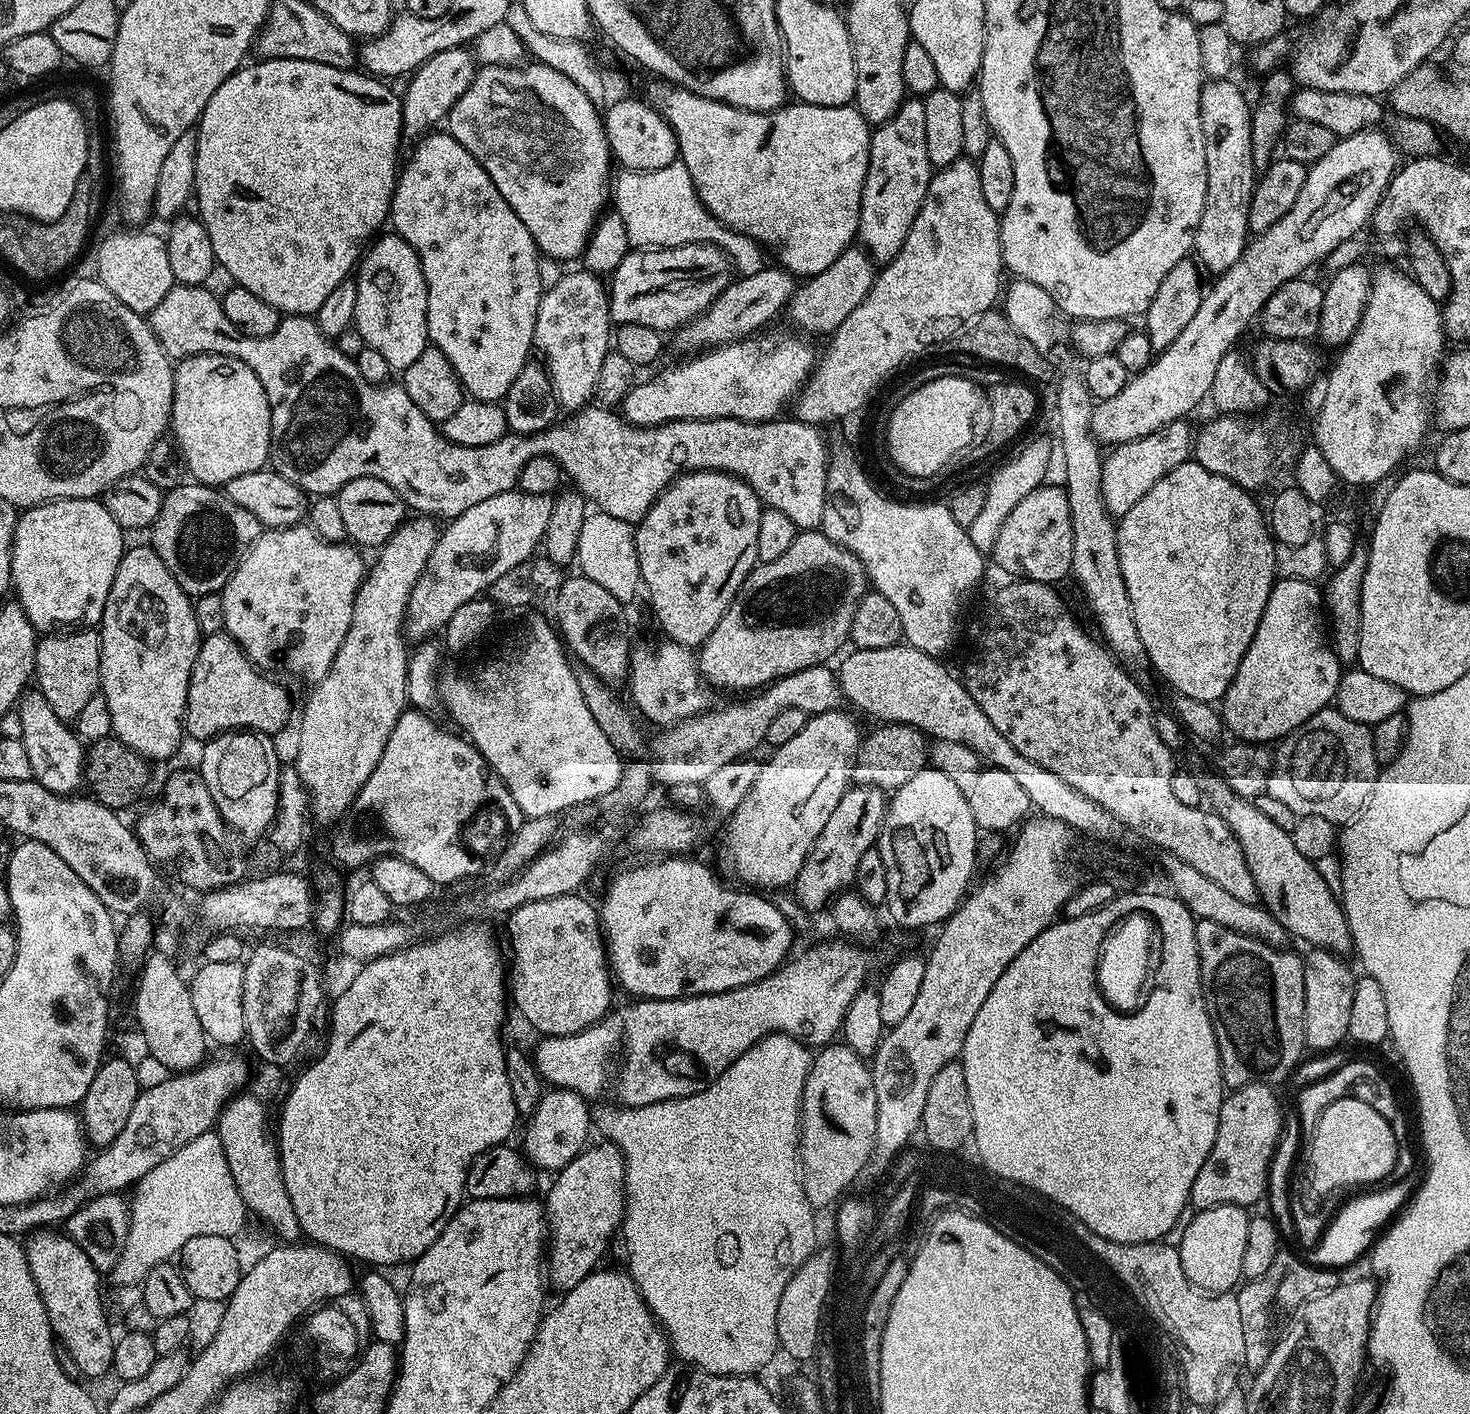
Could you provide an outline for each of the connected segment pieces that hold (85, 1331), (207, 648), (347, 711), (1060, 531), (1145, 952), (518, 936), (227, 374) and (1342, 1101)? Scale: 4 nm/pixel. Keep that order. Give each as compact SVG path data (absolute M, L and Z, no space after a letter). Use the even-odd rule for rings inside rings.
M52 1226L27 1233L23 1245L28 1274L34 1278L39 1303L50 1318L53 1337L70 1350L70 1358L78 1362L81 1377L109 1375L114 1358L114 1332L108 1329L108 1316L100 1297L102 1276L93 1257L71 1236Z
M227 632L203 637L198 658L194 658L194 670L190 670L184 715L185 733L199 742L207 742L223 732L251 730L277 734L282 731L288 724L292 704L288 701L287 690L272 680L275 679L271 675L254 667L248 655Z
M411 517L381 545L376 562L373 566L371 563L356 592L351 628L340 643L330 670L313 685L314 690L304 704L294 767L302 786L308 791L311 815L320 824L331 825L348 811L362 786L366 786L366 778L374 774L374 766L378 766L378 758L382 758L382 750L386 750L394 722L398 722L398 718L409 707L406 694L409 651L406 648L408 644L403 622L408 612L410 592L421 576L440 533L435 524L431 517Z
M1048 487L1034 489L1010 510L1002 530L998 530L990 556L1002 571L1012 575L1009 577L1055 585L1056 580L1067 577L1072 570L1072 519L1067 491L1063 487Z
M1132 908L1110 926L1108 933L1101 934L1096 944L1096 960L1092 960L1092 992L1096 992L1100 1004L1104 1004L1112 1016L1120 1016L1120 1020L1136 1020L1136 1016L1152 1004L1152 992L1156 992L1160 968L1164 968L1164 928L1160 928L1160 920L1156 920L1148 908Z
M583 895L555 896L554 898L542 898L534 902L526 902L518 906L514 911L507 913L508 920L508 948L512 951L510 956L510 1000L516 1003L518 1011L524 1015L524 1020L532 1028L537 1028L541 1037L549 1036L573 1036L576 1032L586 1030L591 1024L599 1022L603 1016L608 1015L612 1004L612 988L614 989L614 977L610 971L608 954L604 946L604 938L600 931L600 917L595 903L583 900Z
M222 354L185 356L174 368L170 432L193 481L223 486L238 474L261 471L272 450L272 415L258 374Z
M1347 1096L1338 1098L1338 1102L1330 1102L1330 1106L1322 1110L1322 1118L1318 1118L1310 1133L1310 1179L1318 1186L1318 1190L1322 1194L1328 1194L1335 1188L1348 1188L1351 1184L1376 1186L1387 1181L1391 1177L1393 1166L1396 1165L1398 1135L1396 1136L1392 1127L1393 1121L1382 1118L1382 1114L1374 1110L1374 1106L1366 1106L1366 1102L1358 1098Z

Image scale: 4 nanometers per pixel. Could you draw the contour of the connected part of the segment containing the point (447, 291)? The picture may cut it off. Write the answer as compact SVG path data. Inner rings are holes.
M446 130L433 131L431 134L425 135L417 144L420 145L413 150L412 157L408 161L405 159L399 169L396 189L392 195L390 224L396 227L393 228L395 235L410 242L410 246L414 246L420 259L422 274L426 278L426 294L428 295L426 298L426 326L431 347L442 350L442 354L446 354L450 366L454 366L454 370L458 374L460 385L464 387L465 393L471 399L500 402L510 390L514 378L518 378L518 374L524 369L525 364L529 363L531 356L528 355L533 355L534 352L532 343L534 322L542 295L538 282L538 262L542 259L542 253L537 248L534 238L530 238L530 230L526 230L526 226L522 226L522 218L518 218L518 214L514 214L514 210L510 210L506 198L502 198L502 194L498 194L498 186L494 186L494 182L490 182L490 174L486 174L486 170L482 170L482 166L474 158L474 154L467 152L449 132Z

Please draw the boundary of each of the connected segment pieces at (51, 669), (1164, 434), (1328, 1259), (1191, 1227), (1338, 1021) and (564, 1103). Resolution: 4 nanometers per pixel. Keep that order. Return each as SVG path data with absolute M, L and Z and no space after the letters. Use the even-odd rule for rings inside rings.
M72 630L67 634L41 635L36 641L34 684L58 718L75 721L86 702L100 692L99 631Z
M1187 419L1175 420L1165 428L1154 430L1154 434L1146 434L1137 440L1115 445L1112 452L1103 457L1100 469L1100 489L1104 495L1104 504L1113 517L1119 518L1128 513L1134 502L1142 502L1142 494L1154 486L1170 470L1189 463L1194 443L1194 428L1188 425Z
M1411 1179L1397 1180L1384 1186L1389 1186L1389 1188L1381 1187L1379 1190L1368 1190L1365 1191L1368 1192L1365 1196L1354 1197L1337 1216L1335 1213L1327 1221L1324 1234L1315 1245L1316 1249L1313 1250L1312 1256L1310 1255L1311 1263L1333 1270L1357 1263L1363 1257L1360 1255L1364 1251L1365 1255L1373 1247L1381 1229L1407 1205L1414 1192L1412 1183ZM1380 1190L1381 1192L1376 1192Z
M1219 1204L1199 1209L1186 1224L1186 1234L1180 1243L1182 1270L1190 1283L1205 1292L1230 1292L1241 1283L1242 1254L1246 1250L1246 1226L1250 1216L1241 1205Z
M1312 948L1304 962L1304 1043L1321 1054L1341 1047L1349 1039L1350 1009L1354 1003L1357 973L1348 969L1348 960L1324 948Z
M552 1088L545 1091L544 1096L536 1104L536 1109L530 1113L532 1120L524 1132L522 1151L537 1169L552 1168L559 1170L567 1166L573 1158L583 1152L588 1140L588 1128L593 1127L594 1120L588 1116L589 1101L577 1092L565 1088Z

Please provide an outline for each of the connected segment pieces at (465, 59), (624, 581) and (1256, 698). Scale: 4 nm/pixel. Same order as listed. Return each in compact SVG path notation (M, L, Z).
M463 47L442 50L442 54L434 54L422 67L411 73L410 79L407 81L407 88L402 95L403 135L420 138L431 133L439 125L436 123L439 120L441 123L447 117L454 102L458 102L458 98L462 98L462 94L466 94L477 71L473 53L467 47Z
M599 510L585 515L582 522L582 534L578 534L578 550L575 563L580 564L579 571L590 582L598 582L614 598L621 602L629 602L636 595L641 595L642 581L638 566L638 550L636 549L636 529L633 525L622 522L622 518L610 518L610 514Z
M1280 578L1270 590L1266 610L1262 610L1262 622L1258 622L1258 630L1254 630L1254 638L1238 666L1238 674L1234 674L1222 701L1223 727L1232 731L1237 741L1250 744L1279 741L1335 701L1342 665L1326 631L1326 609L1321 589L1316 586L1311 580Z

